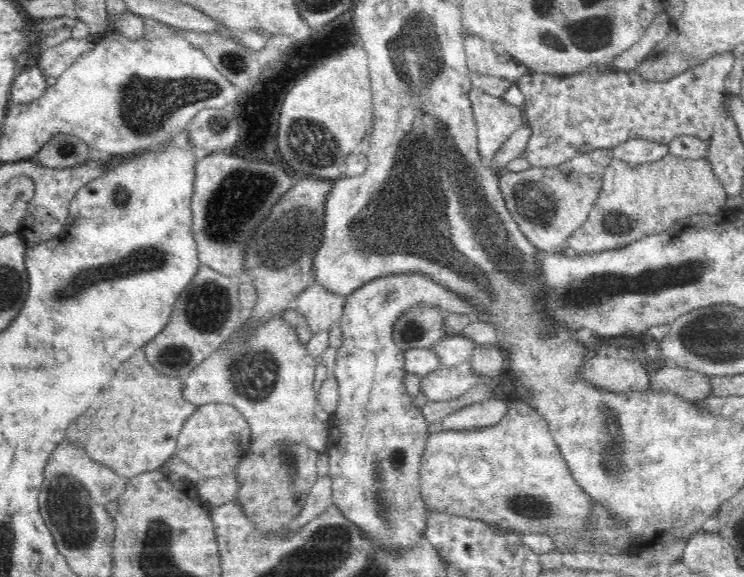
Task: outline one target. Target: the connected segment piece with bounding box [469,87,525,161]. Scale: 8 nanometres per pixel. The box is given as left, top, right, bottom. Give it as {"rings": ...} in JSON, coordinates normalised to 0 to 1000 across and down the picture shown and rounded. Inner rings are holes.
{"rings":[[[645,153],[630,159],[636,199],[641,215],[641,251],[652,279],[664,274],[671,256],[706,211],[700,185],[683,180],[673,168],[656,165]]]}

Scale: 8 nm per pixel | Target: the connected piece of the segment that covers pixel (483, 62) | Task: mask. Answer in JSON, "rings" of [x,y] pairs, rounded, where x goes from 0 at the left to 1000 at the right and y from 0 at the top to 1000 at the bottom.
{"rings":[[[642,61],[626,62],[624,85],[628,113],[633,125],[653,132],[668,132],[687,144],[695,144],[711,118],[695,106],[687,94],[664,88],[663,76]]]}

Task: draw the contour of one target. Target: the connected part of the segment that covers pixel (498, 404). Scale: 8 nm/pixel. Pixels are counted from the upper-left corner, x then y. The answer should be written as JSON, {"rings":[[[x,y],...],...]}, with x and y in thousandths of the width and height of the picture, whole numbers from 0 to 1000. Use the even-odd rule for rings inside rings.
{"rings":[[[661,690],[651,693],[603,718],[597,728],[593,728],[591,744],[603,747],[661,738],[661,735],[669,735],[677,724],[681,711],[683,695],[680,692]]]}

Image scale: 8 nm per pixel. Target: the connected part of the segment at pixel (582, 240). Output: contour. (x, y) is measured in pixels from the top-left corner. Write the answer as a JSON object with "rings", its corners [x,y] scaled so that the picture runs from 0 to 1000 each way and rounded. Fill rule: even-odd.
{"rings":[[[898,265],[883,279],[844,284],[825,272],[812,298],[809,329],[792,367],[792,376],[763,412],[761,438],[798,440],[844,426],[863,411],[899,397],[911,380],[922,378],[929,371],[962,371],[974,360],[976,345],[977,336],[970,317],[961,307],[954,282],[948,274],[927,277]]]}

